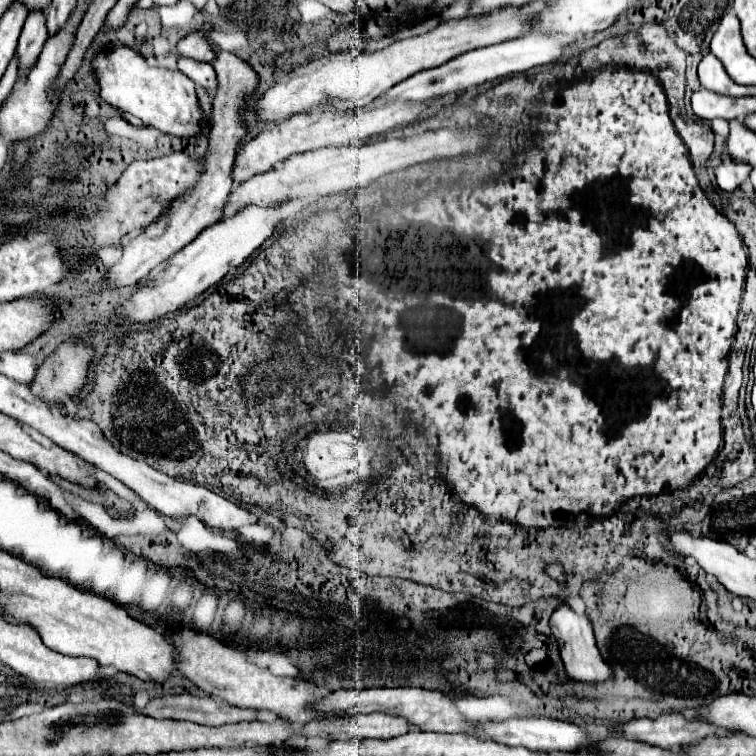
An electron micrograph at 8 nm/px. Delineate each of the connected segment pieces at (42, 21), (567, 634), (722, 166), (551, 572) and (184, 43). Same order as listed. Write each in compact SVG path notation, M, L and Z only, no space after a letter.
M34 10L28 14L20 40L18 40L18 56L20 56L20 76L24 76L38 58L38 52L42 50L42 44L48 38L46 30L46 12Z
M562 600L556 610L550 616L550 630L560 646L560 656L564 660L566 672L572 680L582 680L582 682L602 682L610 678L610 666L602 660L598 648L596 648L596 640L594 640L594 632L592 632L592 624L586 616L586 612L576 612L566 600Z
M728 154L720 156L720 164L714 168L716 174L716 182L722 190L726 192L734 192L750 174L750 164L742 164L734 158L730 158Z
M550 562L550 564L544 566L544 570L546 570L548 576L552 576L558 582L564 582L566 580L566 574L564 574L564 568L562 568L560 562Z
M204 22L198 30L192 30L188 36L184 36L178 42L176 52L182 52L182 56L190 56L194 60L214 60L214 40L212 40L214 26Z

